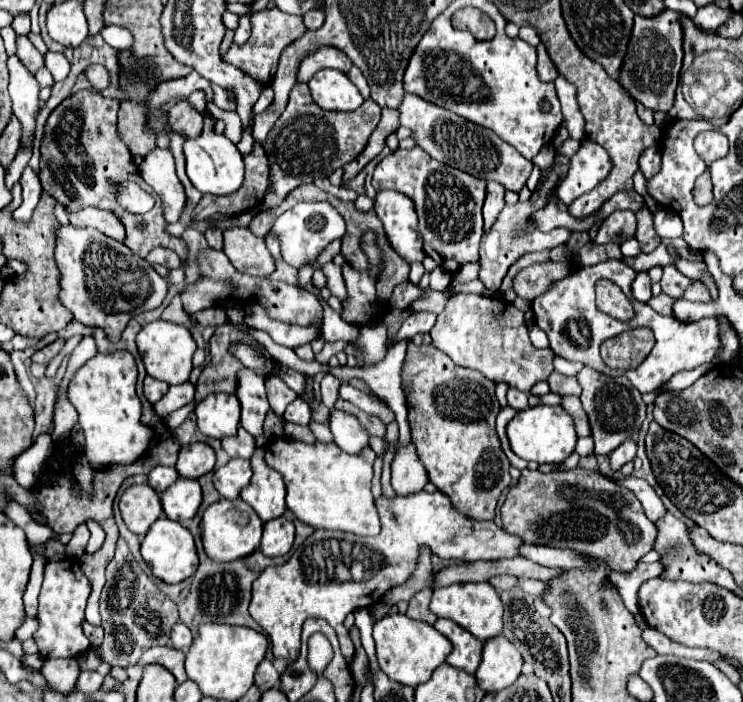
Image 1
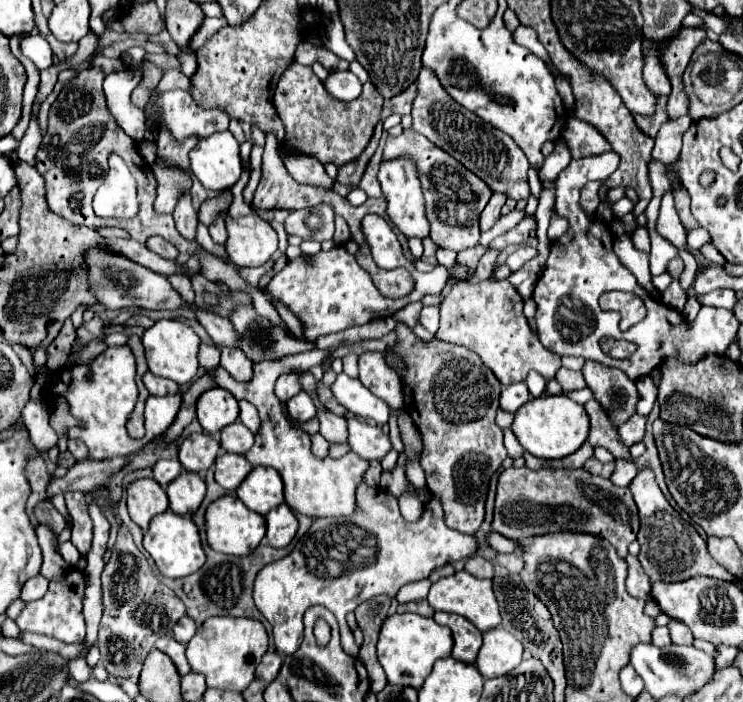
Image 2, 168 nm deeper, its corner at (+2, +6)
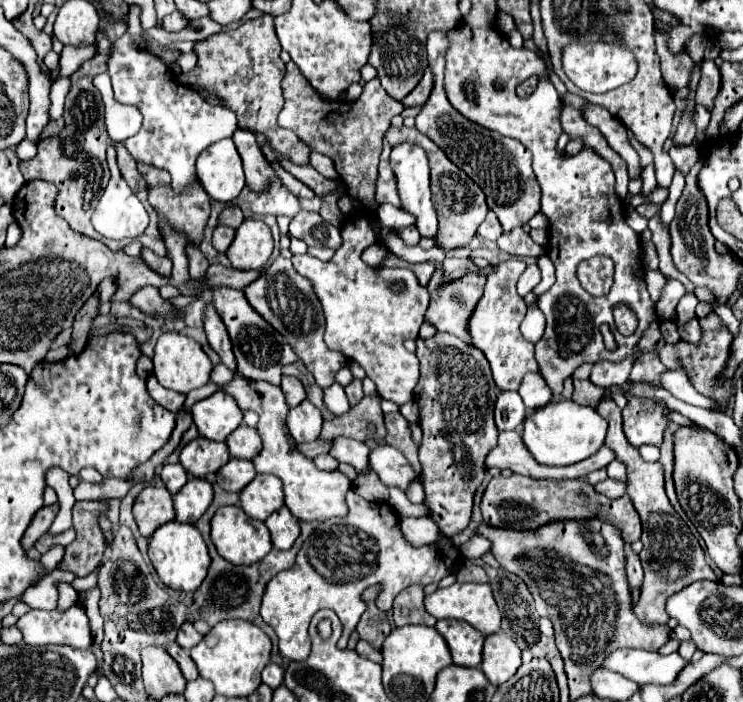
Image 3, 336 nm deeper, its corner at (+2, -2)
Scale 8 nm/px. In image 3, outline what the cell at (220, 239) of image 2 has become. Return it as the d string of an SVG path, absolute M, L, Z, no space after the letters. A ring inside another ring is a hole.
M217 226L217 228L213 230L213 248L215 248L217 252L225 252L225 250L229 248L233 236L235 236L235 230L233 230L233 228Z

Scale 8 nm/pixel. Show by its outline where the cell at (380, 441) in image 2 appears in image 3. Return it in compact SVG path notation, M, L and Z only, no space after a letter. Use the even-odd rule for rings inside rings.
M377 444L375 448L371 448L369 466L377 472L383 484L399 486L401 490L405 490L409 482L415 478L415 472L407 458L389 444Z

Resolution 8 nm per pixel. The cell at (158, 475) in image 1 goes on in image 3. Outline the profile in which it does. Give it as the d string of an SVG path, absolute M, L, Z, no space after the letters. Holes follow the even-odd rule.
M163 464L161 480L171 494L177 494L181 490L181 486L187 482L187 472L181 464Z

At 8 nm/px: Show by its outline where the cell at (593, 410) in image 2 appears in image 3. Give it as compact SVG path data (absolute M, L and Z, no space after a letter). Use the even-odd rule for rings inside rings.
M601 402L597 406L597 412L607 420L609 428L607 428L607 436L605 436L605 446L609 446L617 460L623 462L627 466L627 494L633 500L635 510L641 516L641 524L643 524L643 534L641 534L641 542L643 542L643 550L639 552L643 570L645 570L645 580L643 580L643 592L633 608L633 612L637 614L639 620L643 622L659 622L659 624L667 624L669 616L665 612L665 600L683 590L685 586L697 582L697 580L717 580L715 572L711 570L711 566L707 564L705 556L703 556L703 548L699 546L697 538L691 534L689 526L681 520L681 516L673 510L665 488L663 488L663 466L659 462L643 462L643 458L639 456L637 448L633 448L621 428L621 408L613 402Z

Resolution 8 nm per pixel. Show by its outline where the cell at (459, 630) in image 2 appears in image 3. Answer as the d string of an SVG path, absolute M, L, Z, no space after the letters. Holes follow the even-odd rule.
M439 620L435 628L445 638L453 656L453 664L469 668L481 664L485 636L479 630L475 630L471 624L463 620Z

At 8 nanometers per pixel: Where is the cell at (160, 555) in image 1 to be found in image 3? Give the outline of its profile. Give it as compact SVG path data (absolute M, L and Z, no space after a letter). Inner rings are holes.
M177 520L167 522L153 532L149 540L149 558L165 586L173 590L185 590L185 592L197 590L201 586L211 564L201 532L193 524L181 524Z

